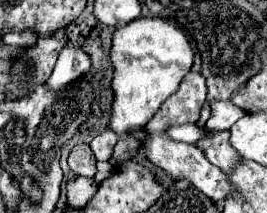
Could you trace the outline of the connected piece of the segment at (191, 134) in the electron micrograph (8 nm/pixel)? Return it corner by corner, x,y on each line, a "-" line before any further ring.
189,124
189,126
177,126
177,128
169,128
169,136
173,140
181,140
181,142
191,142
195,144
199,138
205,138
207,134
213,134
213,130
201,128
197,124

